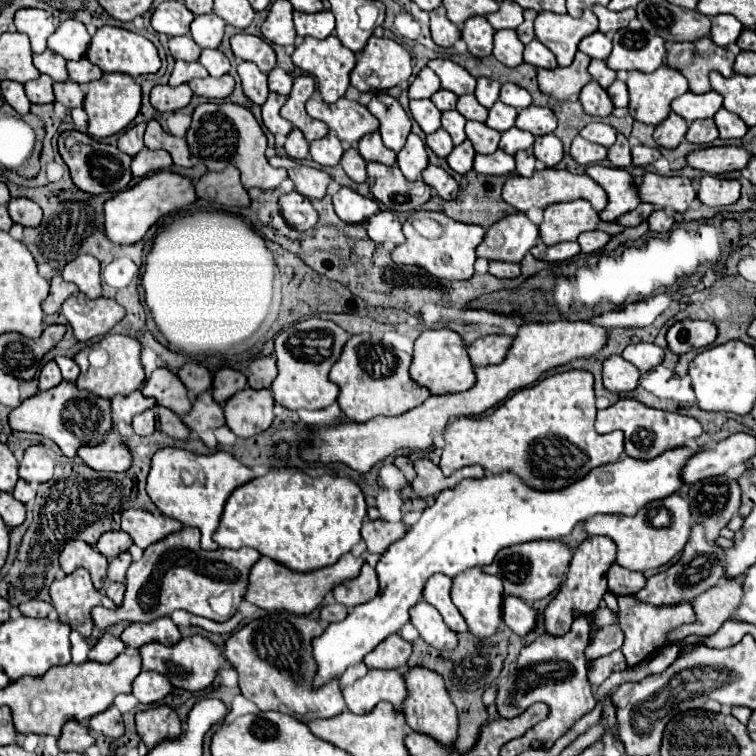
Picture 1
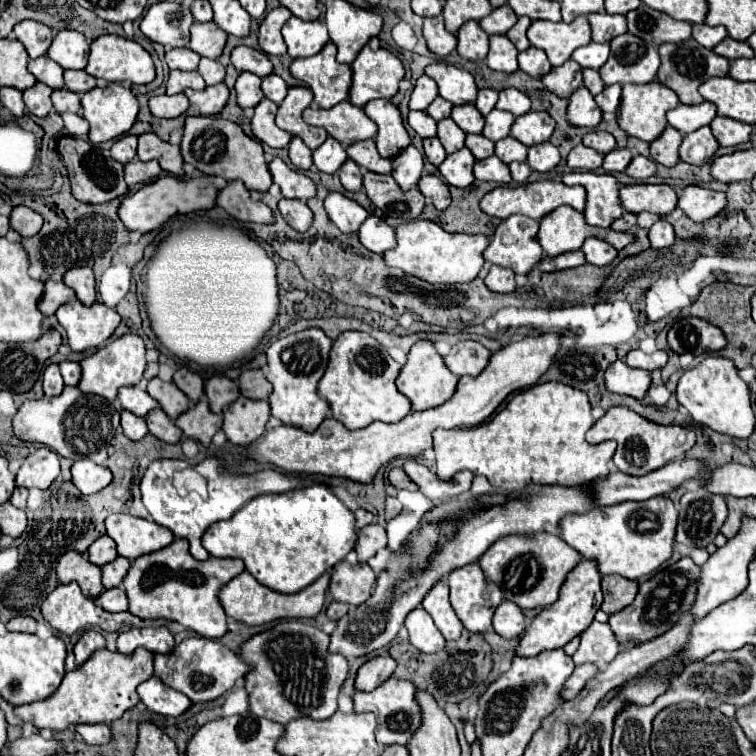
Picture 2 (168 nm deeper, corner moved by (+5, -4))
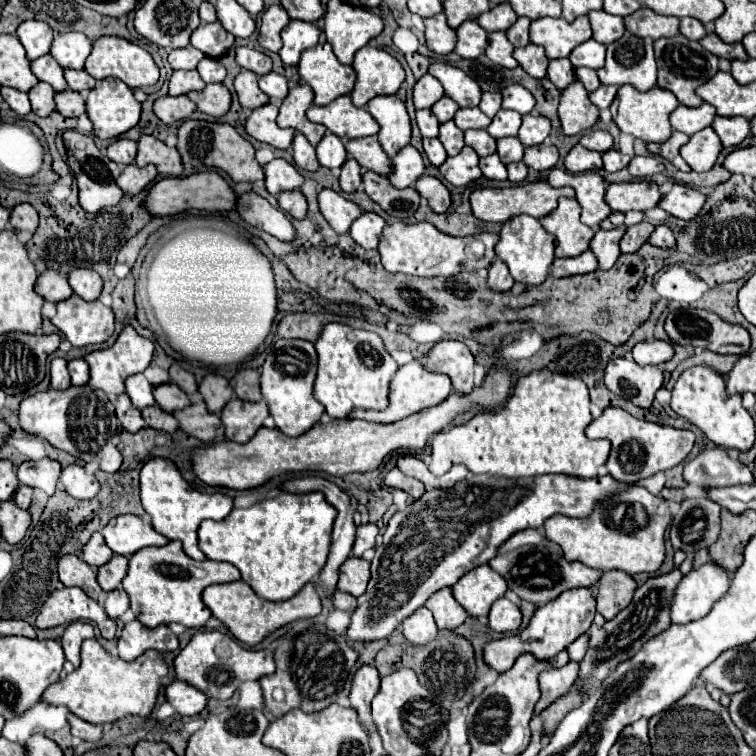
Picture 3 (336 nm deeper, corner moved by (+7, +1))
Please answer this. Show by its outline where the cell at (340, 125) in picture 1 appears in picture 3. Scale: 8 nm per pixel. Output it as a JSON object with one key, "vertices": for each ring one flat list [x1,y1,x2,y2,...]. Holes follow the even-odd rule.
{"vertices":[[340,96,328,106,310,106,306,116,310,122,326,126,342,140,378,134,378,122,370,116,366,108,356,108,350,102,350,96]]}

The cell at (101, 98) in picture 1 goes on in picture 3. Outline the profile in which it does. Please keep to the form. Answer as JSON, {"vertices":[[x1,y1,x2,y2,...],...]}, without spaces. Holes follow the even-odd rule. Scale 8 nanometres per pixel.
{"vertices":[[100,80,86,96,86,112,94,124,94,136,116,138,138,124,140,102,122,80]]}

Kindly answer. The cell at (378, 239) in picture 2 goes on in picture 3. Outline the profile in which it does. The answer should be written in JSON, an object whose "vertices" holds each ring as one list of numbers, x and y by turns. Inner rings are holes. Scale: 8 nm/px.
{"vertices":[[364,212,352,226,350,226,350,236,366,250,372,250,380,244,380,236,384,230,386,222,374,212]]}

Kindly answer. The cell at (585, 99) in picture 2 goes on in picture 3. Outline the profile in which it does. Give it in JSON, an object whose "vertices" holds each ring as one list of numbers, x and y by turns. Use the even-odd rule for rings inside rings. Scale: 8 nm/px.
{"vertices":[[574,80,568,88,562,90,558,116,562,130,572,136,590,130,598,120,598,108,588,100,588,92,582,82]]}

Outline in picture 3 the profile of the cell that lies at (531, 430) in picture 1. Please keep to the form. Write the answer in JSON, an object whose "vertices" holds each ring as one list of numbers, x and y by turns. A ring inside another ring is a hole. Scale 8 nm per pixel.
{"vertices":[[546,370,522,376,518,378,510,398,502,408,478,412,470,422,452,426,446,432,438,432,432,440,432,462,428,468,436,476,446,474,454,464,464,464,474,474,504,478,526,478,540,474,570,474,580,478,598,476,598,468,608,460,610,442,608,440,596,442,586,438,584,430,592,422,588,404,590,404,588,388,580,378,562,376]]}

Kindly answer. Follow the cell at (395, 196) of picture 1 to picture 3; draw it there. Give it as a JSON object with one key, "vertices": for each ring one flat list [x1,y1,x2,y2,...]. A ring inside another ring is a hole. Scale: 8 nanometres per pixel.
{"vertices":[[364,172,362,174,362,184,366,188,366,194,390,216,396,216,400,220,406,220,410,216,414,216,414,212,418,210,418,202,420,202,420,194,416,192,416,188,404,188,398,190,390,184,390,180,386,176,380,176,376,172]]}

